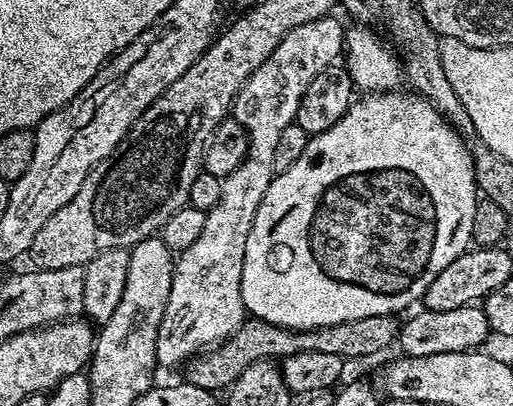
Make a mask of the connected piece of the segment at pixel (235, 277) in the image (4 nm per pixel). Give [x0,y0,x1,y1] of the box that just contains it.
[156,16,346,367]

